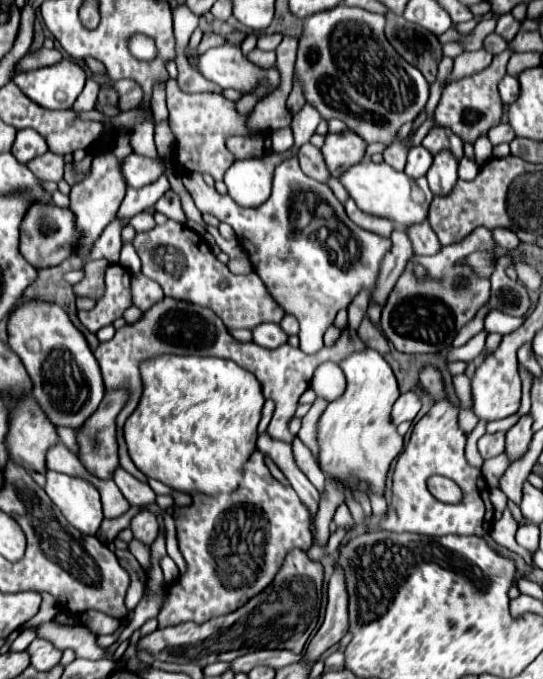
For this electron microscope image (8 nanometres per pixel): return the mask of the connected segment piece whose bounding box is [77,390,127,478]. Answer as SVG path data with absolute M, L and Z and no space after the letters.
M105 392L105 398L97 412L85 422L83 430L77 432L83 466L97 478L111 478L119 464L117 440L115 440L115 418L123 408L127 394Z

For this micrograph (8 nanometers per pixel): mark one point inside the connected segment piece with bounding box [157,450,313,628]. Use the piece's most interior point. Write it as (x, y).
(234, 543)

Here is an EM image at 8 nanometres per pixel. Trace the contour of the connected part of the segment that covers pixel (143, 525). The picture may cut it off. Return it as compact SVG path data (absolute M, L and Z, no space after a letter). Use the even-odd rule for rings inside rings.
M141 510L139 514L133 516L131 530L133 530L133 536L137 540L141 540L145 544L153 544L157 530L159 530L159 522L151 510Z

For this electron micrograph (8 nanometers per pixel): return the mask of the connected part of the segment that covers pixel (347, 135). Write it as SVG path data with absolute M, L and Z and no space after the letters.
M351 130L341 132L341 134L329 132L325 136L325 144L321 148L329 174L333 178L339 178L347 168L361 162L363 154L365 154L365 146L367 146L367 142L363 138L359 138L357 134L353 134Z

